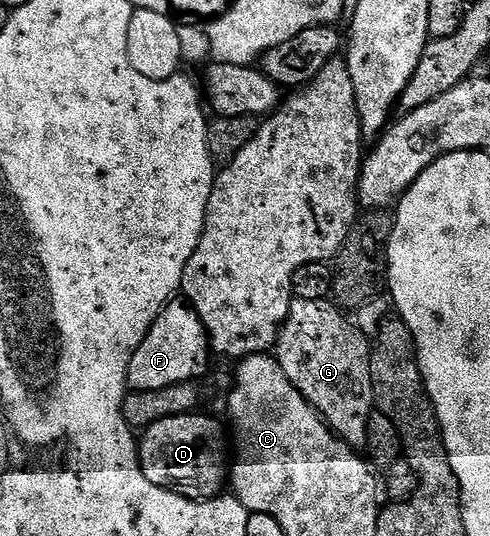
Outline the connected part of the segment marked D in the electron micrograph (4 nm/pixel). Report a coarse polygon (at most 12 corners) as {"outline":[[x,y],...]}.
{"outline":[[211,416],[161,418],[138,437],[153,482],[213,500],[229,444]]}

